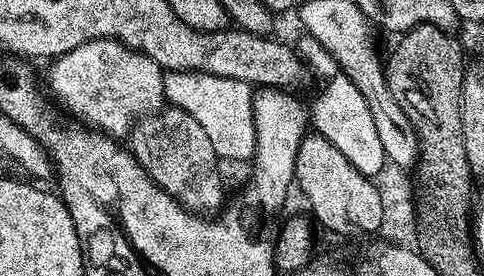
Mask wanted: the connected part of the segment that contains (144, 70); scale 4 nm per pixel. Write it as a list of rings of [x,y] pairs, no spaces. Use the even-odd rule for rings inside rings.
[[[98,38],[89,40],[70,52],[62,55],[63,70],[51,70],[47,74],[46,89],[51,89],[50,97],[56,103],[60,102],[69,113],[75,118],[80,118],[84,127],[98,131],[102,135],[110,136],[116,140],[130,135],[132,126],[140,118],[150,118],[162,111],[165,106],[163,96],[163,76],[164,71],[149,56],[141,52],[131,50],[128,46],[122,46],[119,42],[114,42],[112,38]]]

